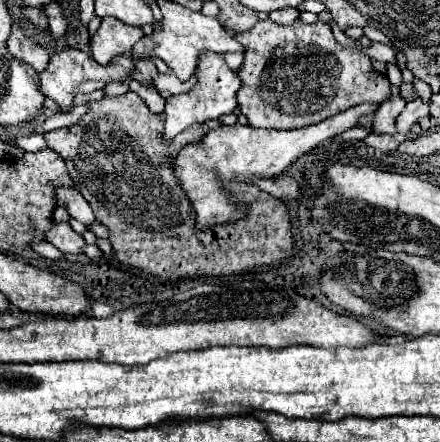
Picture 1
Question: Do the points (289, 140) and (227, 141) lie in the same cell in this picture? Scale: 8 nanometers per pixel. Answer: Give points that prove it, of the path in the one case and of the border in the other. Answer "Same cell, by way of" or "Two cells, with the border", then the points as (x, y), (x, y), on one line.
Same cell, by way of (258, 146)

